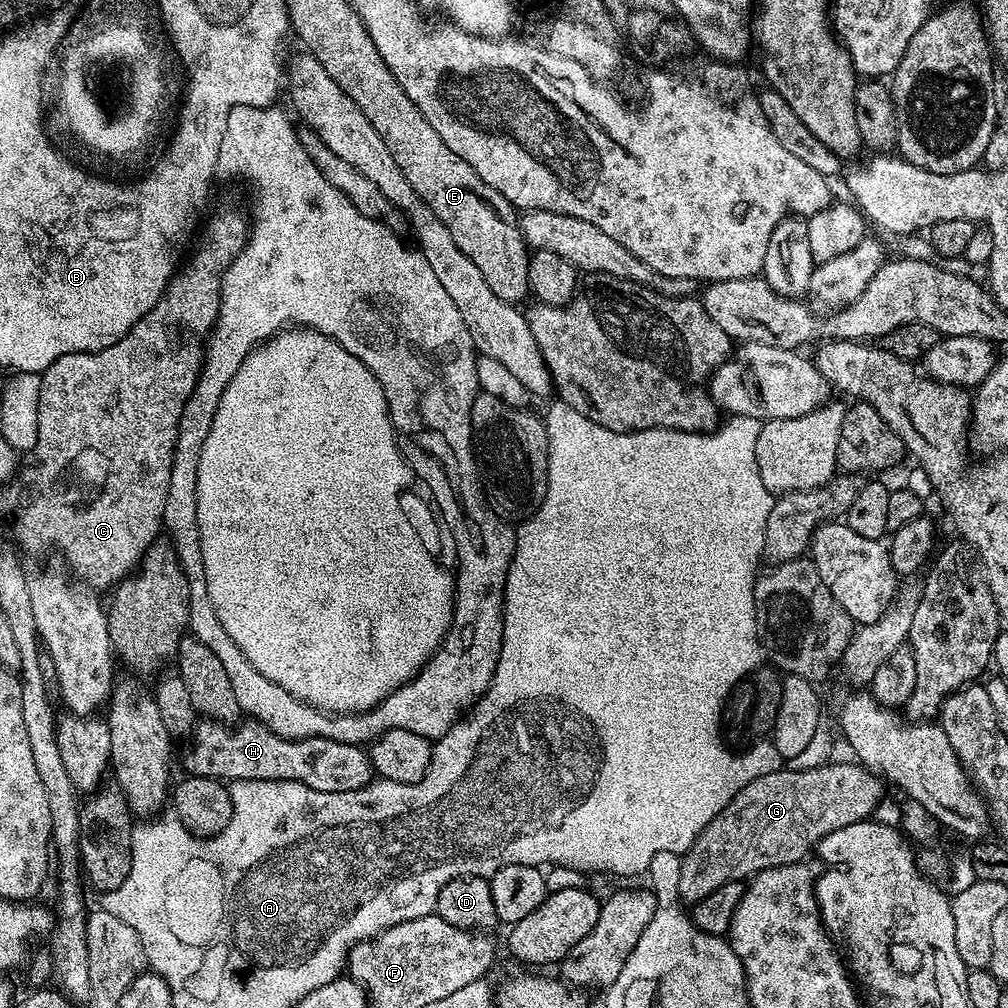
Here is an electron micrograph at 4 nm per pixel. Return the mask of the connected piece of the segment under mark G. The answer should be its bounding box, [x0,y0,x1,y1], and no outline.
[678,762,886,902]

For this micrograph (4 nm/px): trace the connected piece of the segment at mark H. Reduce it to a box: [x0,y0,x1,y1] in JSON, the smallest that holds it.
[184,718,374,792]

